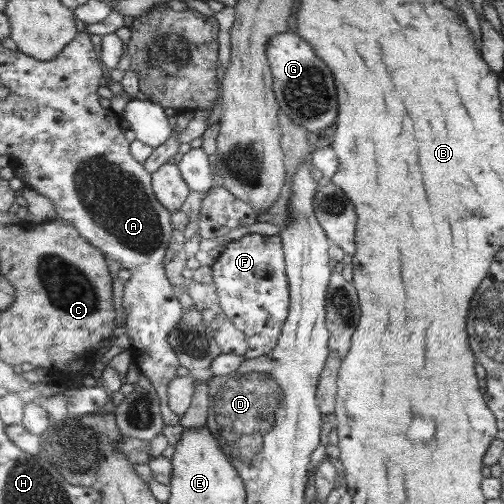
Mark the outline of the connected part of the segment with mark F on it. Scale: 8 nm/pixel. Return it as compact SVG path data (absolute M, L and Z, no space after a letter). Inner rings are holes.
M245 234L224 246L225 250L210 266L212 284L221 310L229 322L245 336L247 351L243 358L257 360L276 347L291 302L280 238L277 235Z

